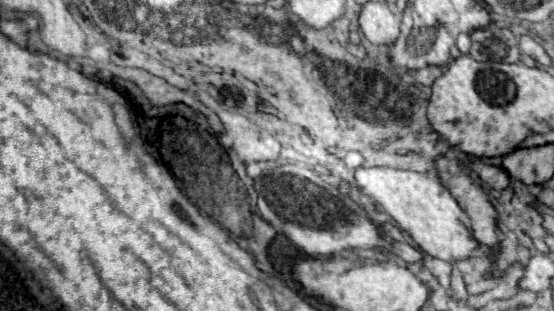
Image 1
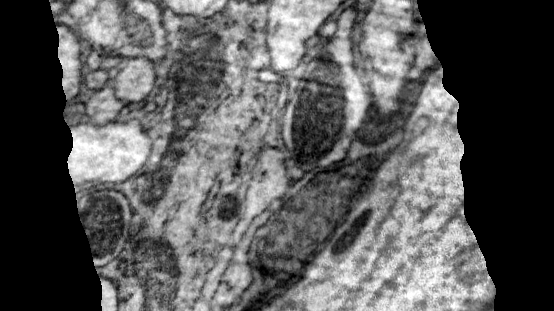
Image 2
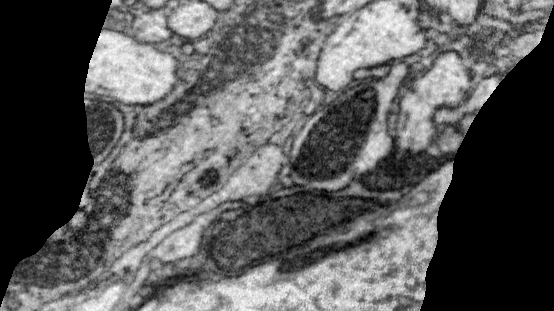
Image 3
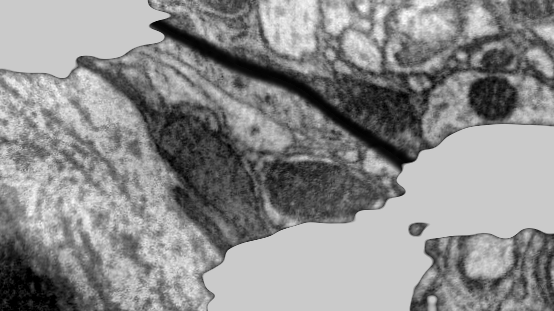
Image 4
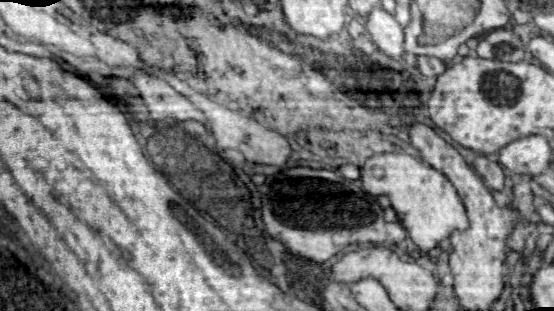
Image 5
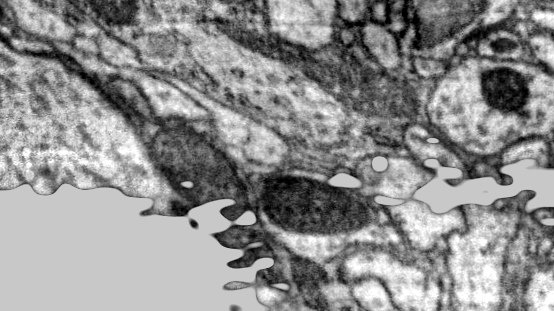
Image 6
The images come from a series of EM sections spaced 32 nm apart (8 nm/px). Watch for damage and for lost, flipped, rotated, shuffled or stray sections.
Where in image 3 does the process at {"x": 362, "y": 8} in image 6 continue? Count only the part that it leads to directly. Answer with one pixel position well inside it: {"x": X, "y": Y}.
{"x": 151, "y": 27}

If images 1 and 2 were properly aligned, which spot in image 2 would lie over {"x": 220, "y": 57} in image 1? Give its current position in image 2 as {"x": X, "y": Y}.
{"x": 189, "y": 226}

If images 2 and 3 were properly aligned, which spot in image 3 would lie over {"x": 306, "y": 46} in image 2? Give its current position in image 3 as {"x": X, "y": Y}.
{"x": 355, "y": 73}

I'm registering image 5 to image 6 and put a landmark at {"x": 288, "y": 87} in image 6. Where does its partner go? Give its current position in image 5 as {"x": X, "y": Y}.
{"x": 292, "y": 83}

